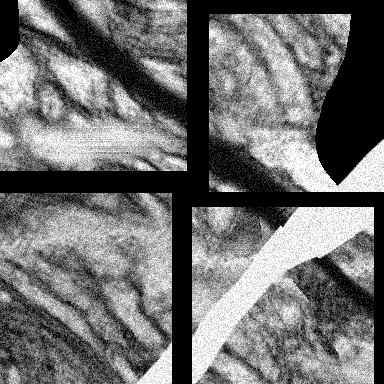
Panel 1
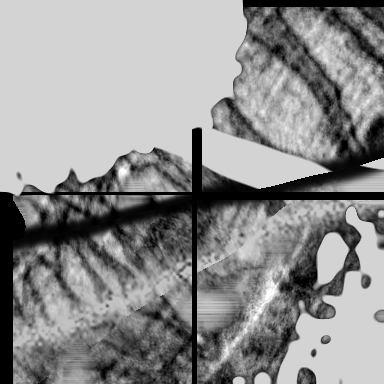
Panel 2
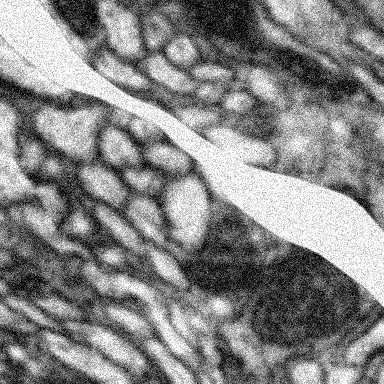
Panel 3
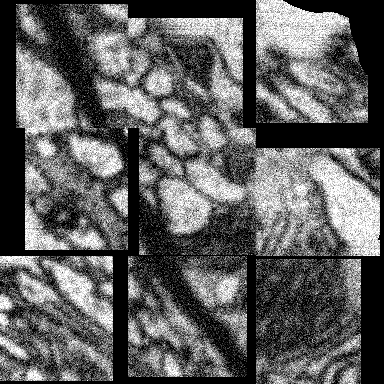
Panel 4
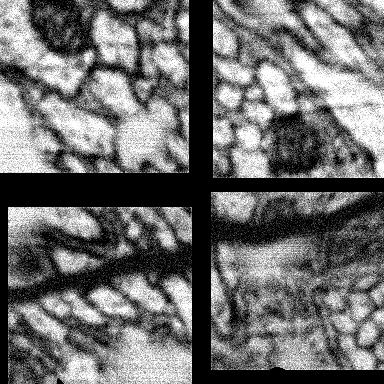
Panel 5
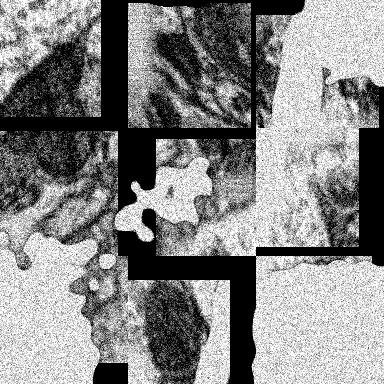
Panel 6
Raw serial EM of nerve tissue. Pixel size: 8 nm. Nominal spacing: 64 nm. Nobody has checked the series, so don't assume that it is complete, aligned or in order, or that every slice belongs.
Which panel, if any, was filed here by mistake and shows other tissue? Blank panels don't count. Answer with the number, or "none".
6

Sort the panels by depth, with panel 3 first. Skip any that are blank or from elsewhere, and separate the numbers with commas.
3, 4, 1, 5, 2

